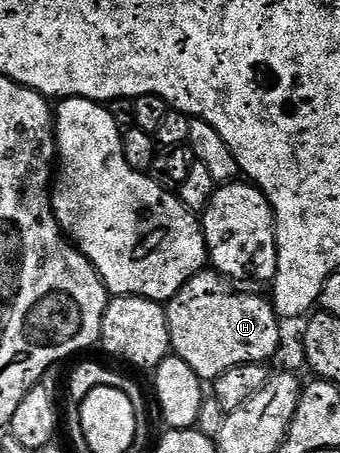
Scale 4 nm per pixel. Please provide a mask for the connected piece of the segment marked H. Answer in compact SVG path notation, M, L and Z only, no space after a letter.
M202 271L192 274L165 305L172 352L183 359L183 363L187 363L187 367L191 367L191 371L195 371L195 375L199 375L205 383L216 381L219 375L223 375L223 371L236 365L272 362L272 357L281 345L282 322L274 302L272 305L267 298L260 297L257 293L236 293L232 288L236 289L220 273Z

